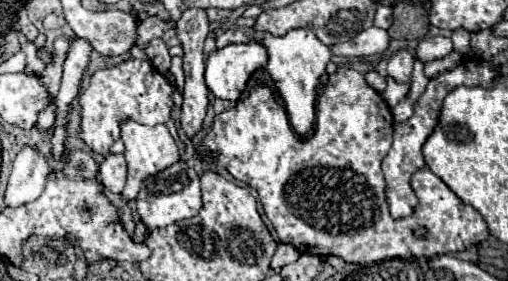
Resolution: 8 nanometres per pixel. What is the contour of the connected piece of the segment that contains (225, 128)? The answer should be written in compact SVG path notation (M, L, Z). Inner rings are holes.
M338 67L318 95L314 135L296 135L272 91L266 85L258 85L234 109L214 117L194 157L206 159L214 151L220 167L236 181L254 187L278 239L294 245L300 253L318 257L336 255L346 263L370 265L394 257L410 259L456 253L488 239L482 215L458 201L448 185L428 167L416 171L410 180L412 189L422 199L414 215L406 219L390 217L380 163L392 143L392 125L390 107L366 83L364 75ZM290 177L292 207L288 201ZM418 227L426 227L428 231L422 239L414 237L414 229Z

